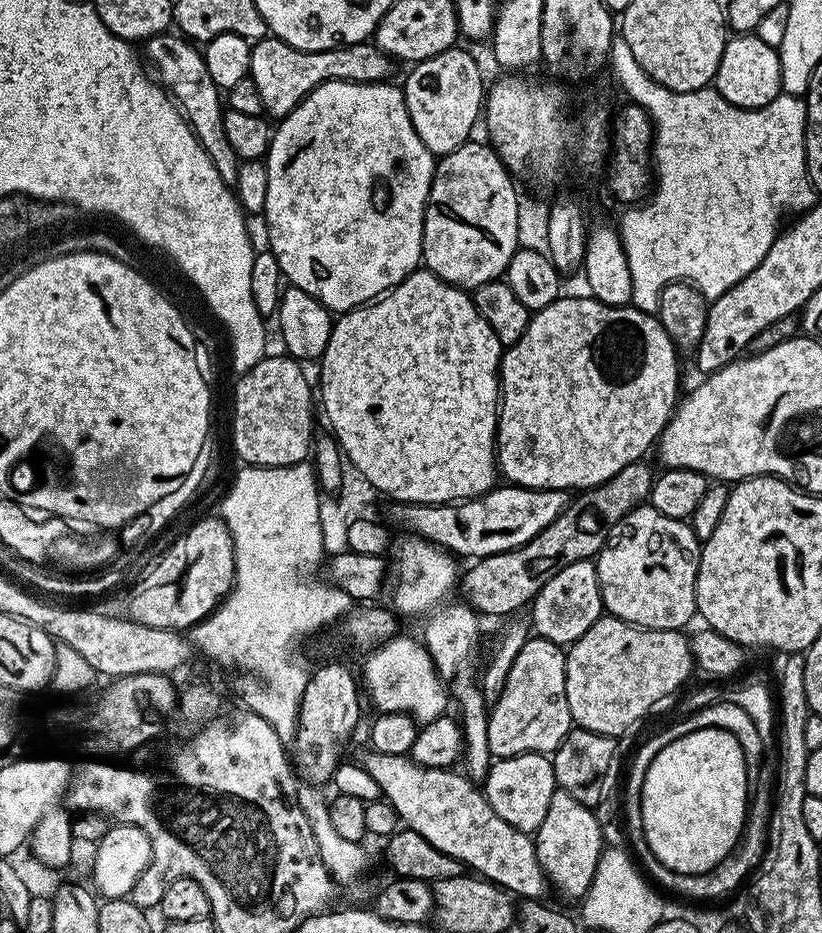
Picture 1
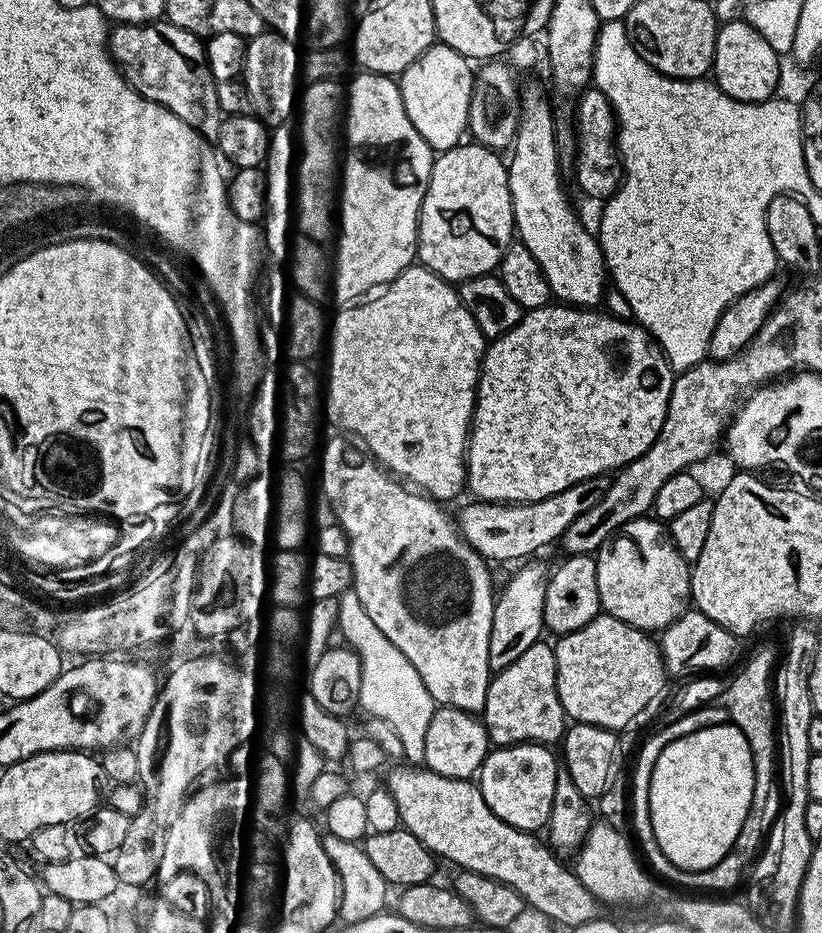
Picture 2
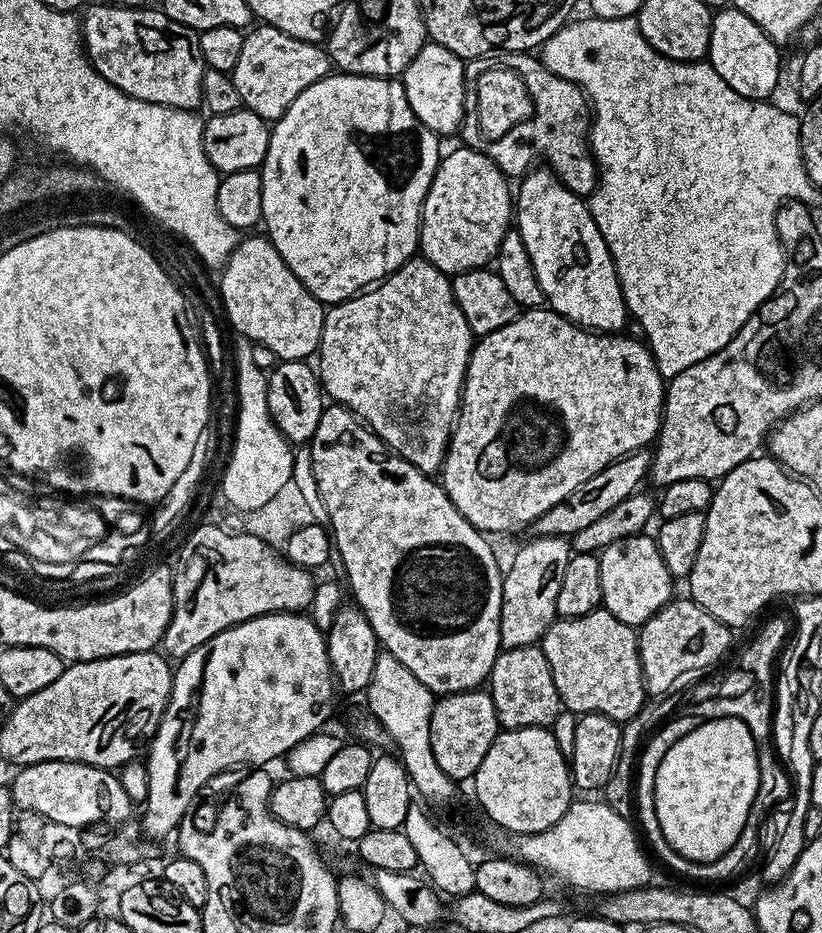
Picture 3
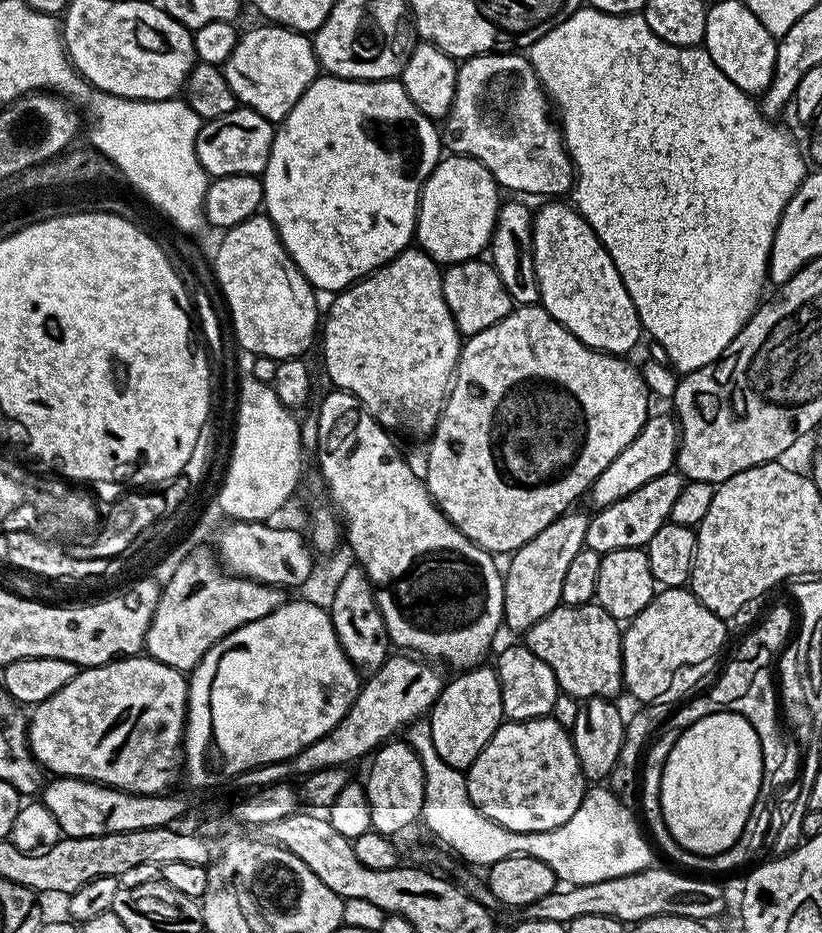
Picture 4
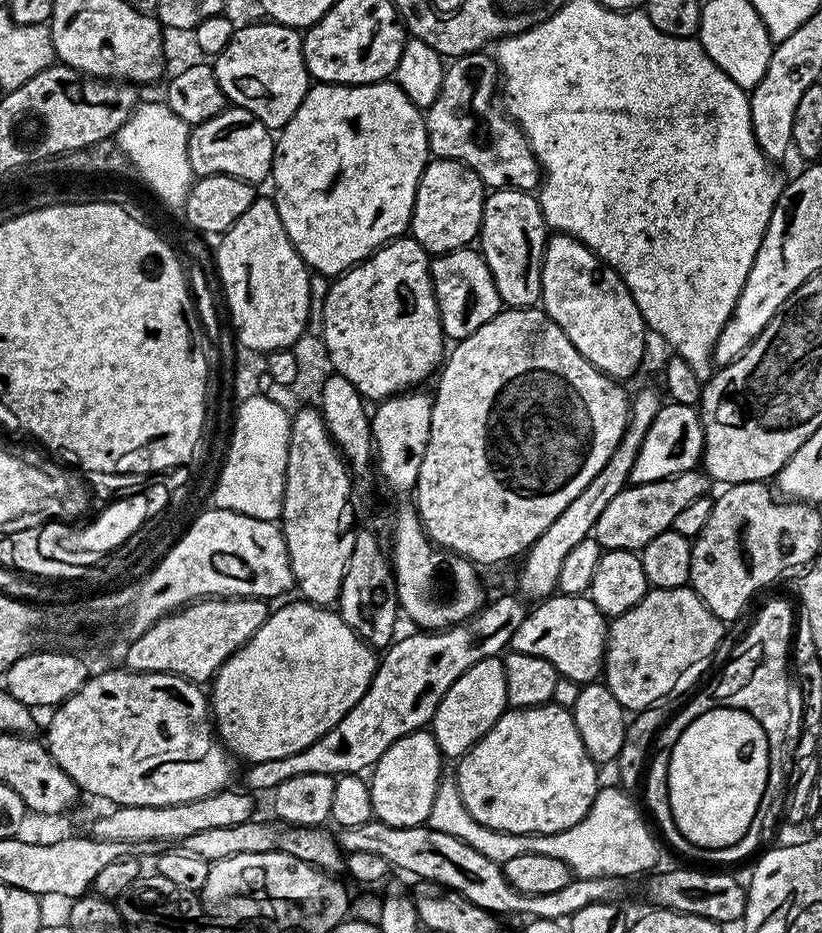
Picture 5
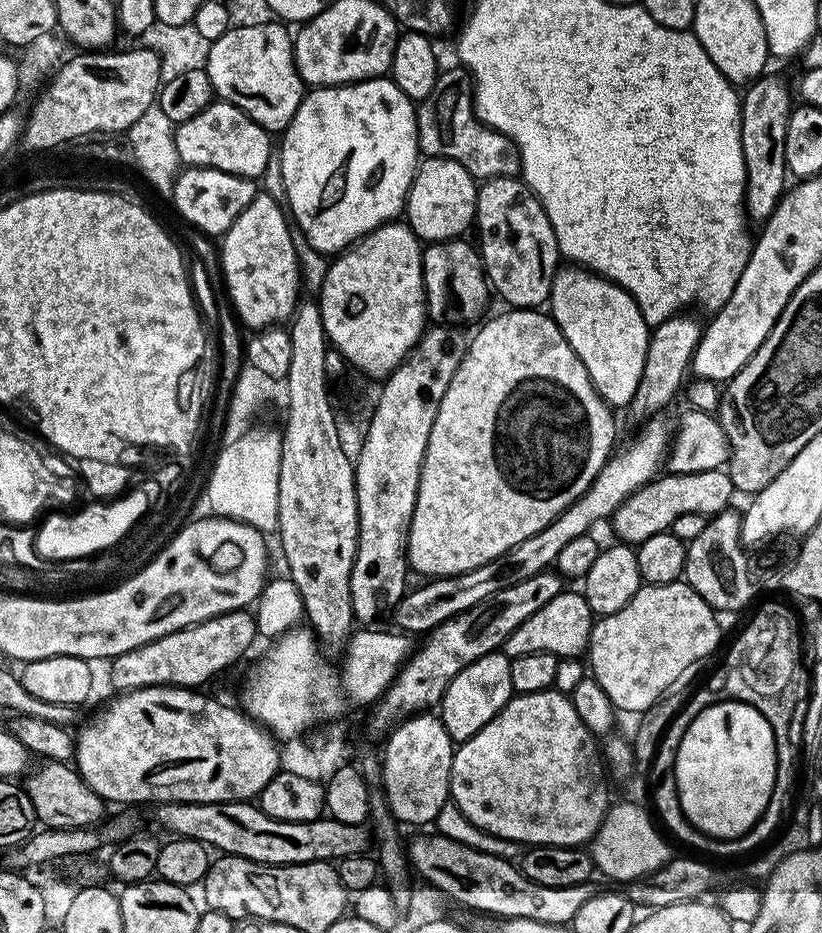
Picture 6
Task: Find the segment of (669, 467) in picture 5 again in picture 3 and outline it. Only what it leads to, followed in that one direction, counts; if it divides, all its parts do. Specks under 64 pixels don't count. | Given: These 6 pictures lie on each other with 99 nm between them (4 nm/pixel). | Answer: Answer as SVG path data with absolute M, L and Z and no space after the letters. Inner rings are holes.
M648 450L632 452L620 460L615 460L613 464L606 466L606 470L594 474L594 478L586 478L586 482L582 482L582 486L578 486L574 494L558 502L558 506L546 510L546 514L539 516L534 525L535 535L571 538L574 534L578 534L578 530L590 526L590 522L602 518L602 514L608 513L609 510L614 510L618 502L630 498L633 492L643 485L640 483L646 480L651 467L652 452Z

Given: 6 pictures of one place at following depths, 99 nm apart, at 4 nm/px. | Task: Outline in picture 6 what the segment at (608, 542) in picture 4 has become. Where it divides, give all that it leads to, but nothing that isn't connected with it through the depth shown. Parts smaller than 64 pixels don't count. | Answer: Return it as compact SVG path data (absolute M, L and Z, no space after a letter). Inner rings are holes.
M724 468L702 470L690 474L668 472L661 474L648 484L644 484L626 502L618 506L618 510L610 518L612 532L617 541L629 546L638 546L646 542L646 538L654 538L654 534L669 531L672 523L682 514L702 514L711 518L725 511L734 497L732 480Z

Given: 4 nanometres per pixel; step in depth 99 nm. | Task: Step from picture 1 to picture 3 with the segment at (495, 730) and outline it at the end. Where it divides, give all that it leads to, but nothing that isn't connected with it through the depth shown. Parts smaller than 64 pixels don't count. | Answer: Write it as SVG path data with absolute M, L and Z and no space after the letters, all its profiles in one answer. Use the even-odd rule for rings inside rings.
M539 646L503 649L497 656L490 677L492 701L501 729L548 728L558 718L562 705L550 674L550 662Z

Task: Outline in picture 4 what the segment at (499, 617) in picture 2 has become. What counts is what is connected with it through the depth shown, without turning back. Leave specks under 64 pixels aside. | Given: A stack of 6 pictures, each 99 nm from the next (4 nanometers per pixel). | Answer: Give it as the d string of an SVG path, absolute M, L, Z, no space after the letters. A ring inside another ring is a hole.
M569 510L559 516L550 526L540 531L528 543L524 543L509 557L508 568L504 570L503 616L506 628L523 635L533 628L534 623L541 621L548 613L560 606L562 583L566 578L567 567L571 560L585 547L586 528L589 526L589 515L584 512Z

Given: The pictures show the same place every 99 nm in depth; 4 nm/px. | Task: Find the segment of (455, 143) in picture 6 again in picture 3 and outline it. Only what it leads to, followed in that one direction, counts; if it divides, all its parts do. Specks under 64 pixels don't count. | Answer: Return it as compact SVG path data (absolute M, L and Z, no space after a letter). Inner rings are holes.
M506 52L467 61L464 122L459 135L464 136L467 147L486 154L509 178L523 177L541 156L545 160L541 161L571 192L591 197L598 183L598 169L590 143L590 101L579 84L555 76L532 56L528 52ZM512 100L528 105L508 128Z

